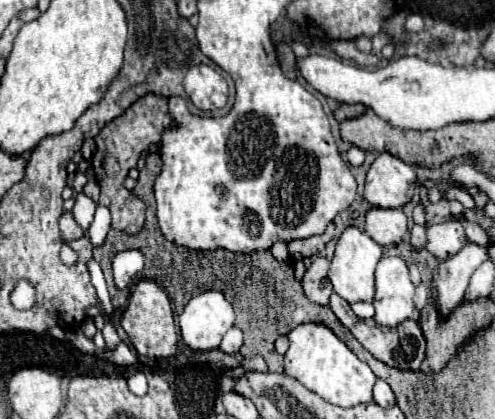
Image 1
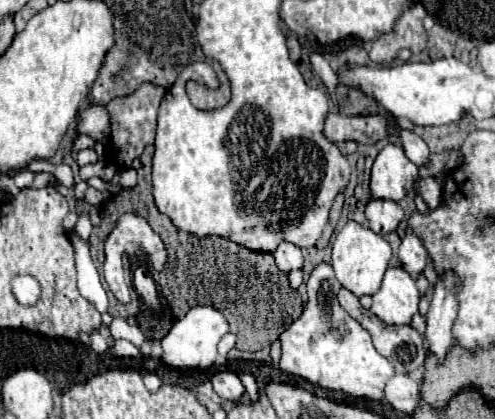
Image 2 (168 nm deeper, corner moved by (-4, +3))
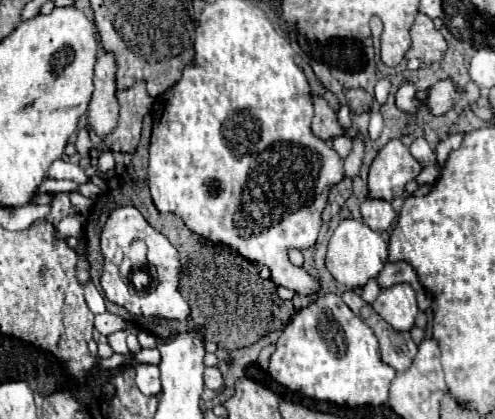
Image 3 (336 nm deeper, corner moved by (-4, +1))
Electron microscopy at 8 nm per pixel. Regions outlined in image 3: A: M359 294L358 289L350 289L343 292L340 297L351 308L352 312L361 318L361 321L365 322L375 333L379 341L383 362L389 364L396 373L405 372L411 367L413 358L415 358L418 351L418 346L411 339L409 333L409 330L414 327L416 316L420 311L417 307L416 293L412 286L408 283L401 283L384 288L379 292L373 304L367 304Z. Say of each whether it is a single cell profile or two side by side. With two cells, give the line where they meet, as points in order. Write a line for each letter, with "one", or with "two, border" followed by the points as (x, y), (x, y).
A: two, border (371, 304), (394, 329), (408, 331)

